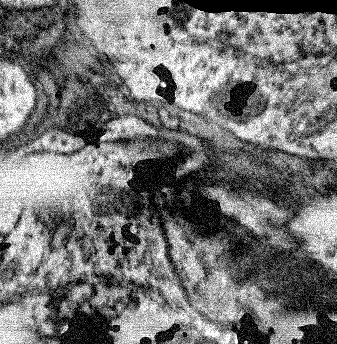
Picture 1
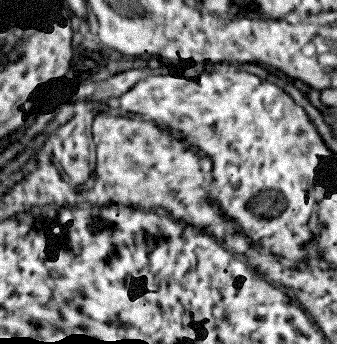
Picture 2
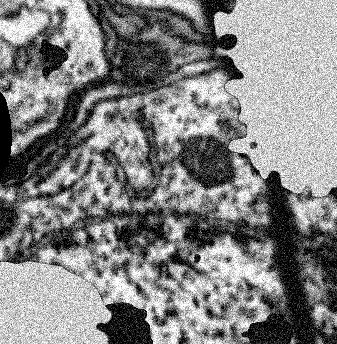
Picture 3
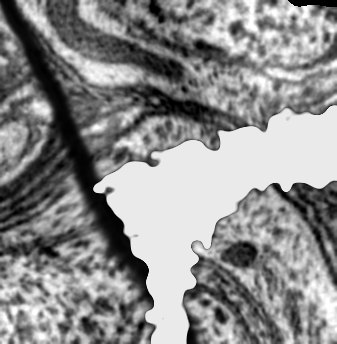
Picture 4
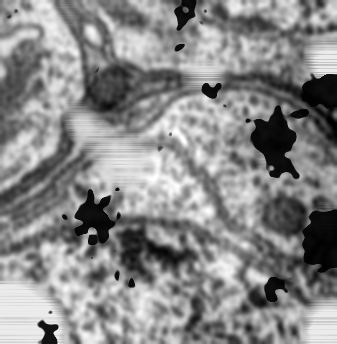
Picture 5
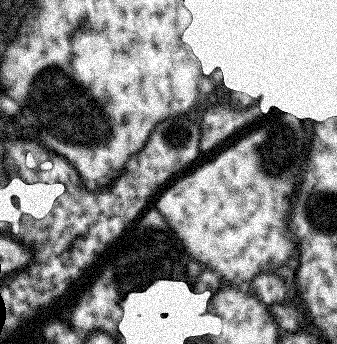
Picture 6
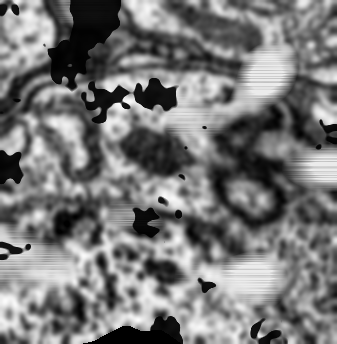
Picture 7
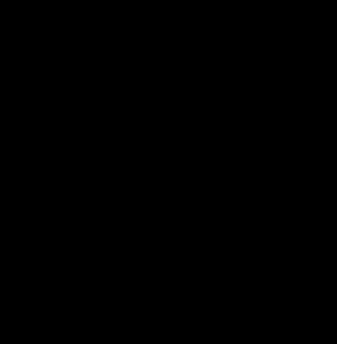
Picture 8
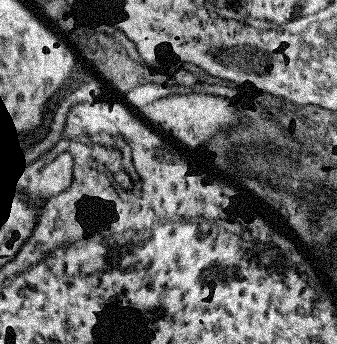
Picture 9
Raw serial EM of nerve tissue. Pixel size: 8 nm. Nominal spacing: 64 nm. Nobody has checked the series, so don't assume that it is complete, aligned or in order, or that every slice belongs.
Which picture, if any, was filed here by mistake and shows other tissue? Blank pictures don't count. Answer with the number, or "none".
6

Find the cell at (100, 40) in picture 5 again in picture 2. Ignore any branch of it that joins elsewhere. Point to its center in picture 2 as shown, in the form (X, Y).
(79, 8)

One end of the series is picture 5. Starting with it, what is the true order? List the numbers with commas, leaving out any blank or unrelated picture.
5, 2, 4, 3, 7, 9, 1

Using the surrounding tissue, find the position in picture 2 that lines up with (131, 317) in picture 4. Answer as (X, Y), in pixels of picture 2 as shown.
(117, 297)

